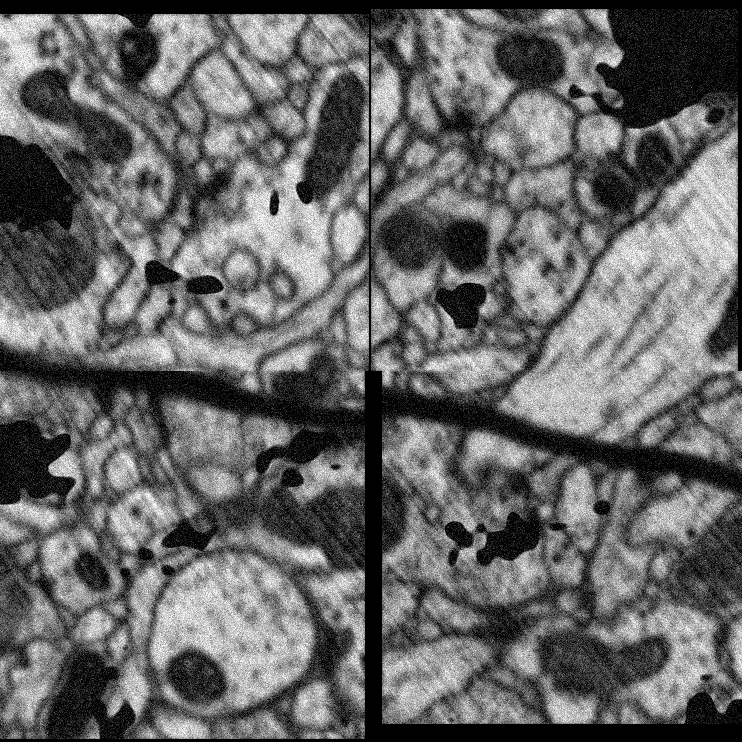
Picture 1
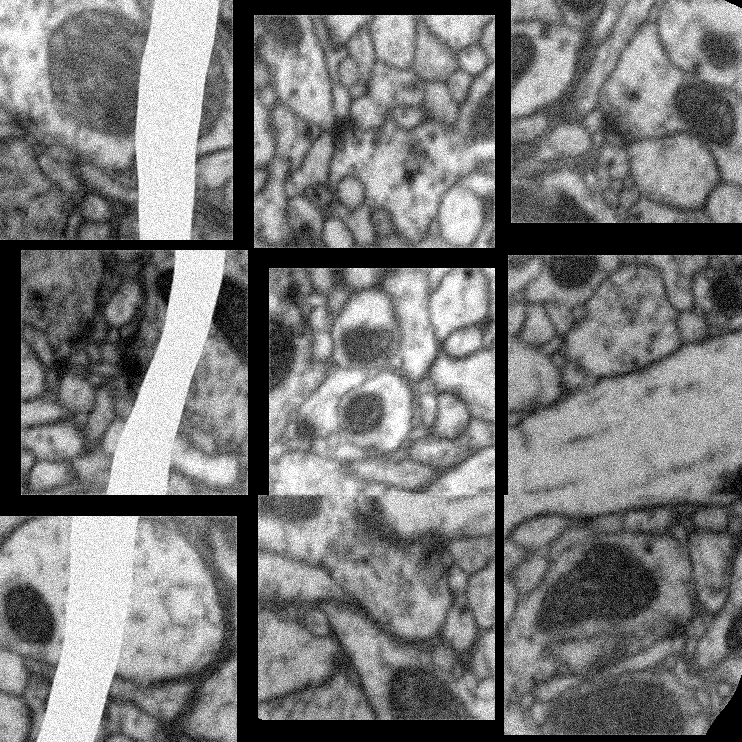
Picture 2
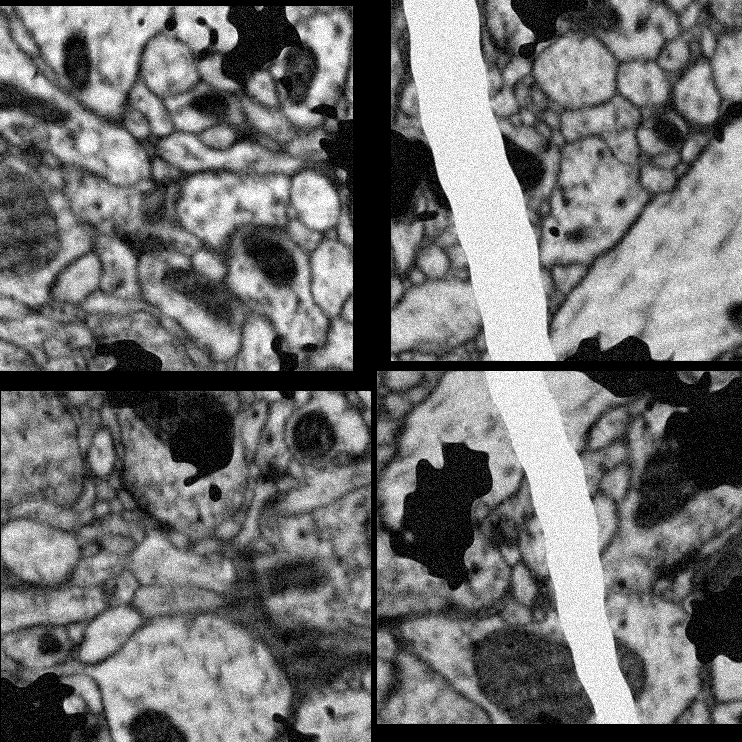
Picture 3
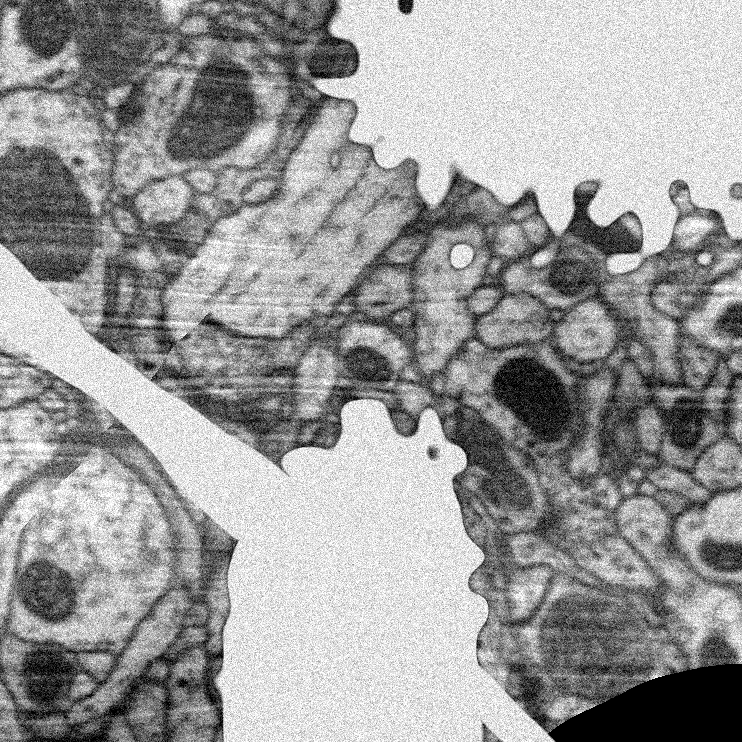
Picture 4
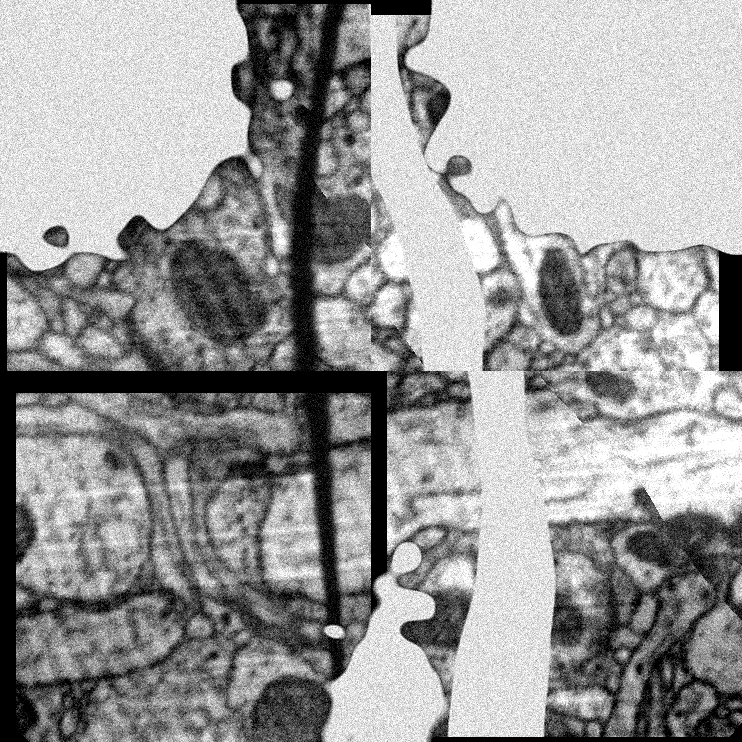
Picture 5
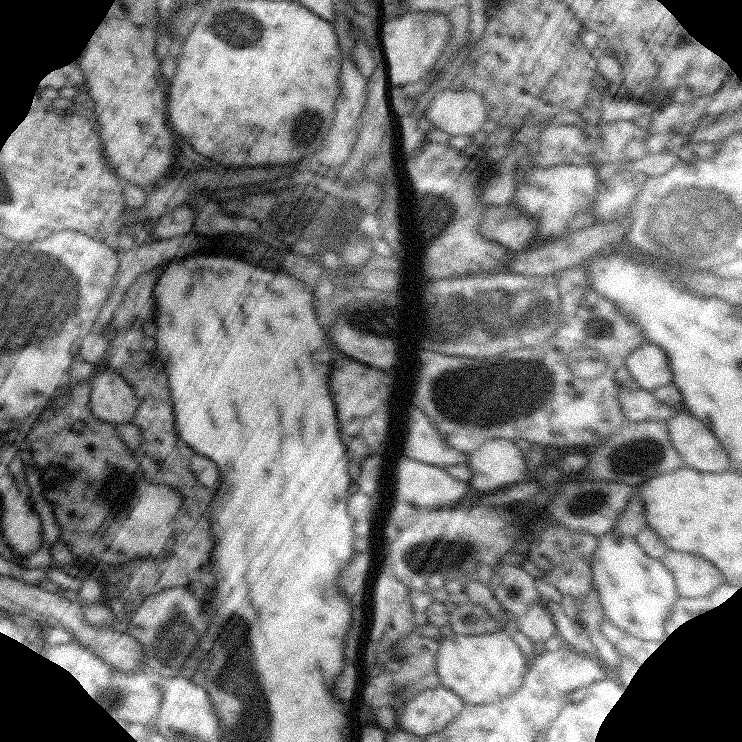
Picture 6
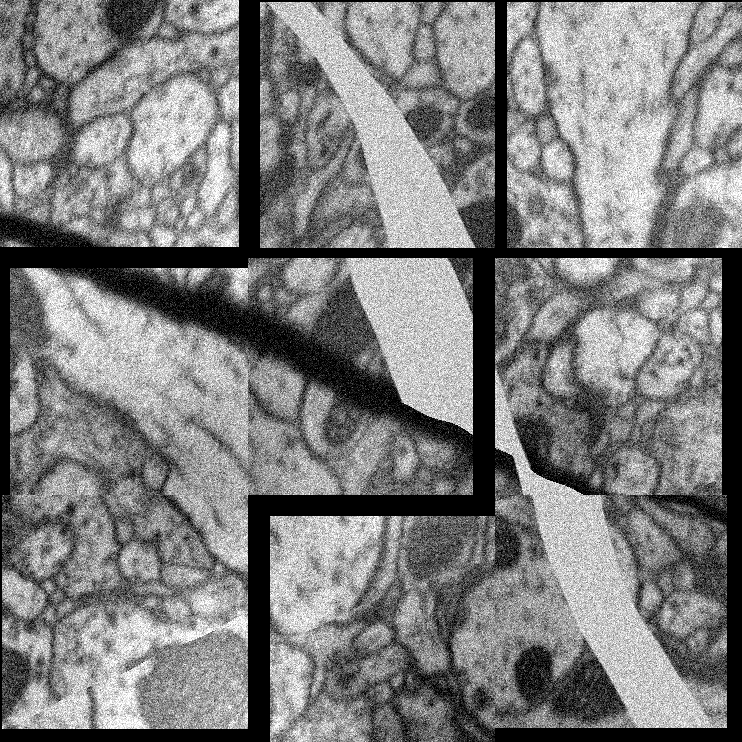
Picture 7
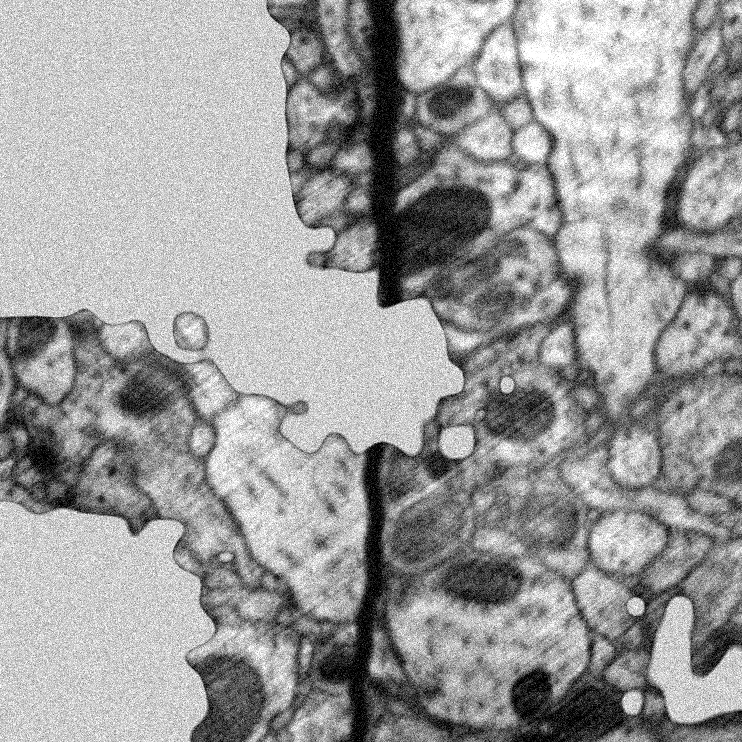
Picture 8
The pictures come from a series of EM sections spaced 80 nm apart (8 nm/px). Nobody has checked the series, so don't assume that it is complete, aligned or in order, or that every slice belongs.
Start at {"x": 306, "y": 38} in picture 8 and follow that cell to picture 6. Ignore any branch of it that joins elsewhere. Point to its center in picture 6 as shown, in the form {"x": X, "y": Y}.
{"x": 536, "y": 622}

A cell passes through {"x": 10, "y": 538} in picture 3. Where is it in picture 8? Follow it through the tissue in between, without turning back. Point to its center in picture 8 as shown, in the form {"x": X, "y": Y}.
{"x": 621, "y": 543}

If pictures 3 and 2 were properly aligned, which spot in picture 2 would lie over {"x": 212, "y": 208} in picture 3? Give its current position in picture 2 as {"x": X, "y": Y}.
{"x": 365, "y": 179}

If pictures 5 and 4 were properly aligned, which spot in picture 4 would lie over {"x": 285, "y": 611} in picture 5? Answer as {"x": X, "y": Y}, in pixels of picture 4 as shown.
{"x": 134, "y": 310}

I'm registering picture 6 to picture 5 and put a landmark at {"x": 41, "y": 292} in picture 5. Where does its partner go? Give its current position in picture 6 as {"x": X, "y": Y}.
{"x": 433, "y": 78}

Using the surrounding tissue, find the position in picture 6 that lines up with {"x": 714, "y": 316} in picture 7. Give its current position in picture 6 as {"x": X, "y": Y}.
{"x": 654, "y": 137}

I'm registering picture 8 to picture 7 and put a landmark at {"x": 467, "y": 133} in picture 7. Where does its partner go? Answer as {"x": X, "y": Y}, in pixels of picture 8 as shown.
{"x": 422, "y": 122}

